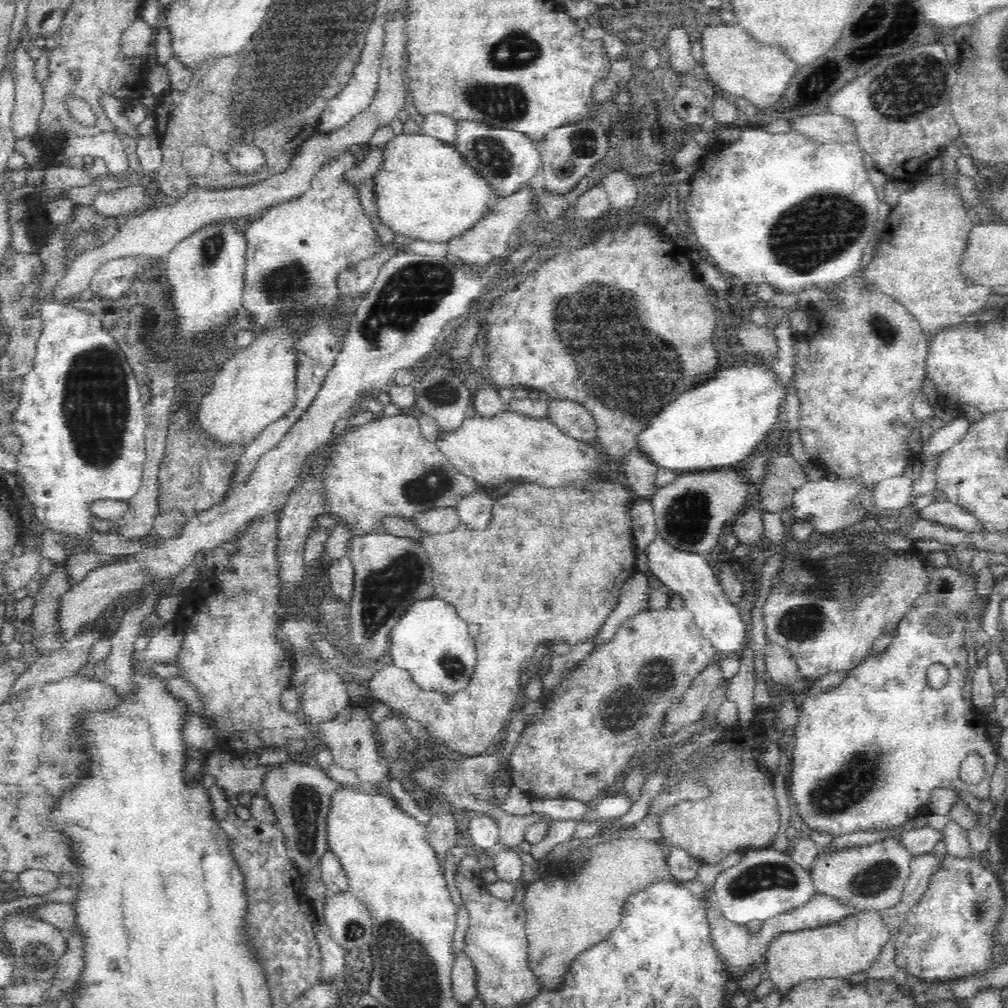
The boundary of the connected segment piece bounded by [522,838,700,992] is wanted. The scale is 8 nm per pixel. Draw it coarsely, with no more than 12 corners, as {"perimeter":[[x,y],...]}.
{"perimeter":[[610,838],[526,886],[529,963],[558,992],[628,900],[672,875],[659,839]]}

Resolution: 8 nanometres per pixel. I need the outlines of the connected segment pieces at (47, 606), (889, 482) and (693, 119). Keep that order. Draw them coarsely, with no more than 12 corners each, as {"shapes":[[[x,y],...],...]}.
{"shapes":[[[56,568],[34,597],[32,646],[57,649],[58,600],[72,586]],[[893,476],[875,484],[881,512],[906,508],[914,481]],[[682,85],[672,105],[692,128],[713,119],[712,102]]]}

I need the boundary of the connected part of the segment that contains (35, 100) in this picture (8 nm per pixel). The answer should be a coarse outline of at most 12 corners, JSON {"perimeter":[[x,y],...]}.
{"perimeter":[[16,50],[16,97],[10,118],[16,140],[38,136],[44,90],[36,61]]}

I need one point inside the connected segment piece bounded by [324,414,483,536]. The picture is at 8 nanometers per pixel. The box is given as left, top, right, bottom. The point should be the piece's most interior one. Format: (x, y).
(385, 467)

